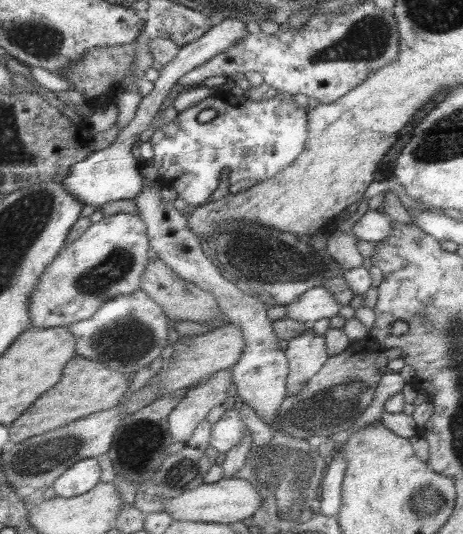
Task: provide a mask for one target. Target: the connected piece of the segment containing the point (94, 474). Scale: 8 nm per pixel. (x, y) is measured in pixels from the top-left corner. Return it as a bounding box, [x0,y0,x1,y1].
[54,457,101,498]

